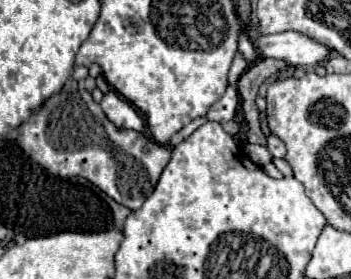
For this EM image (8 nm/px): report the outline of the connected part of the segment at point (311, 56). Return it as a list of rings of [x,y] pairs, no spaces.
[[[297,31],[275,33],[269,37],[263,37],[259,43],[265,57],[283,59],[287,65],[293,65],[293,67],[299,67],[299,65],[315,67],[323,63],[333,51],[331,47]]]

